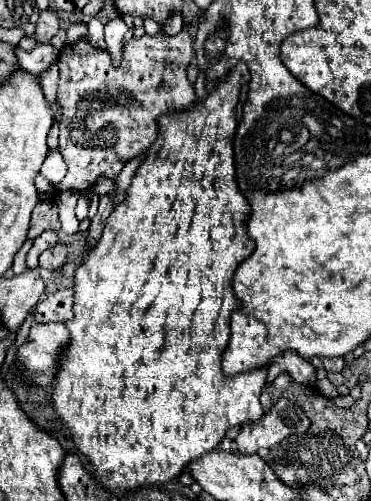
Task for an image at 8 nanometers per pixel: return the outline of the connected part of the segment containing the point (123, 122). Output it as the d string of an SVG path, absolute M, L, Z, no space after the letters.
M180 31L178 35L144 35L140 39L130 39L124 49L124 59L120 67L110 63L110 55L106 51L94 49L86 39L64 45L58 57L60 83L58 83L58 103L62 105L62 121L60 121L60 153L68 165L68 173L64 181L58 185L60 191L74 189L84 191L90 189L98 177L116 179L122 167L144 153L152 141L158 137L156 119L162 113L174 113L190 109L196 101L194 87L186 77L186 69L194 57L192 37L188 31Z

